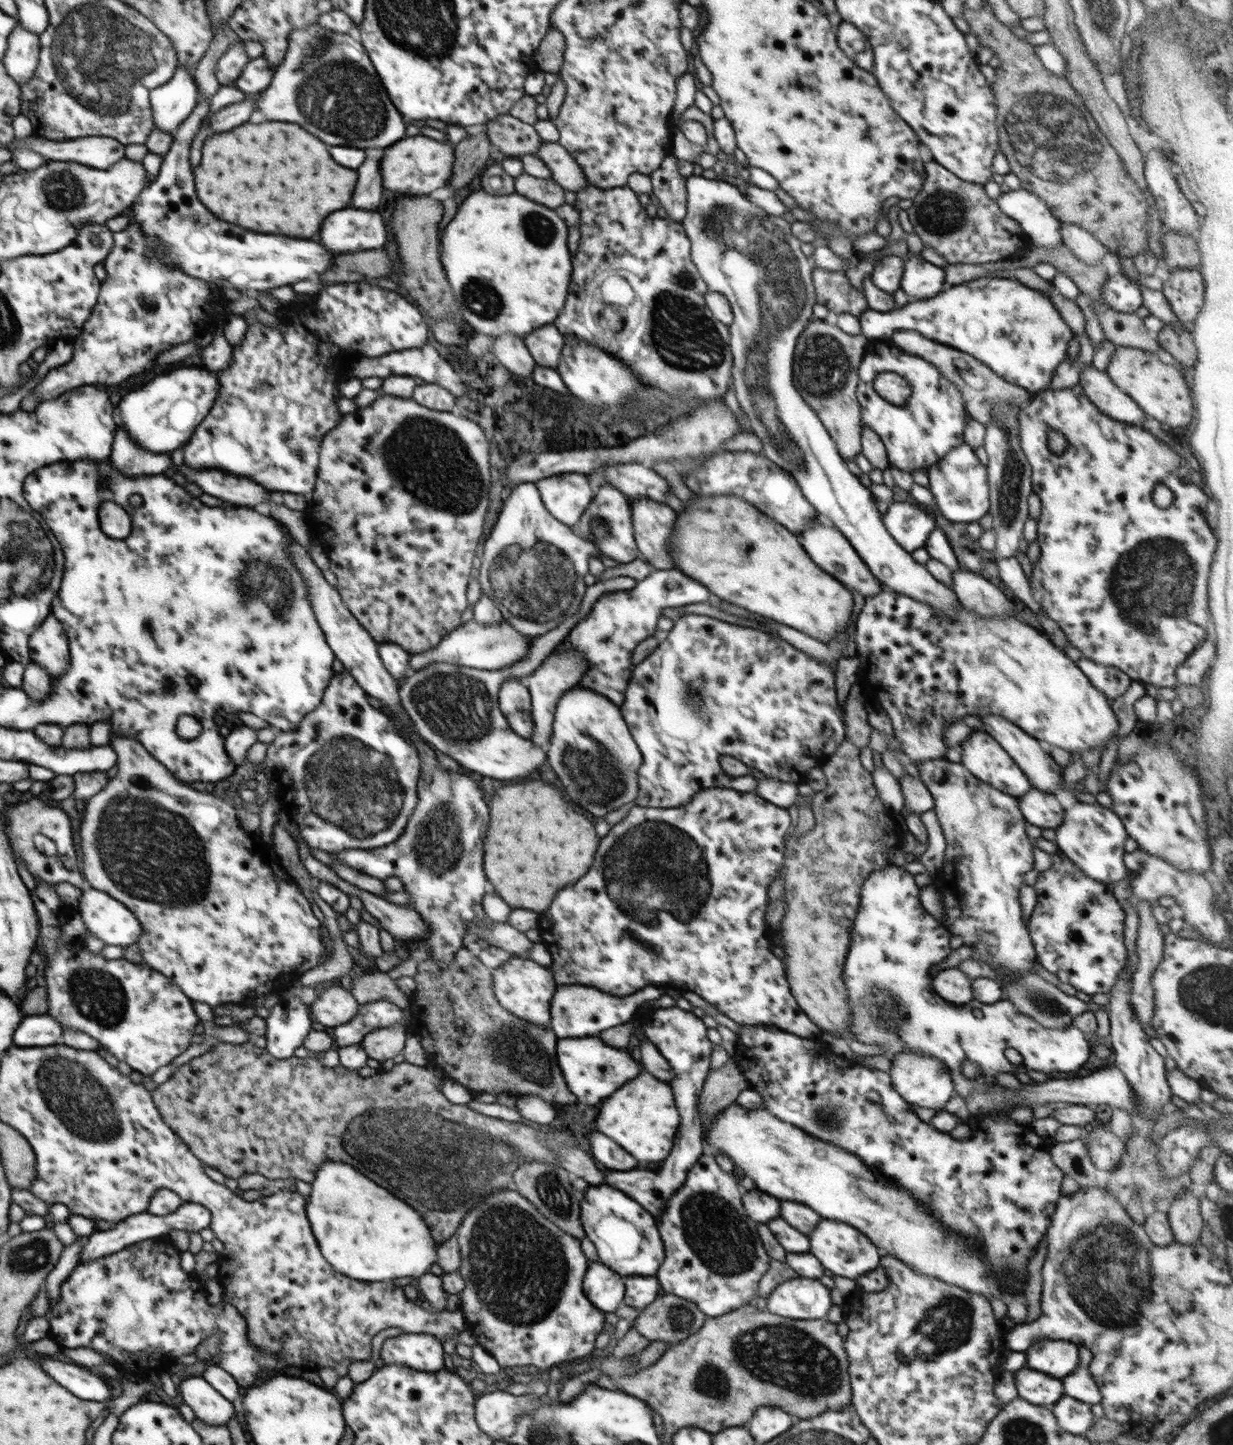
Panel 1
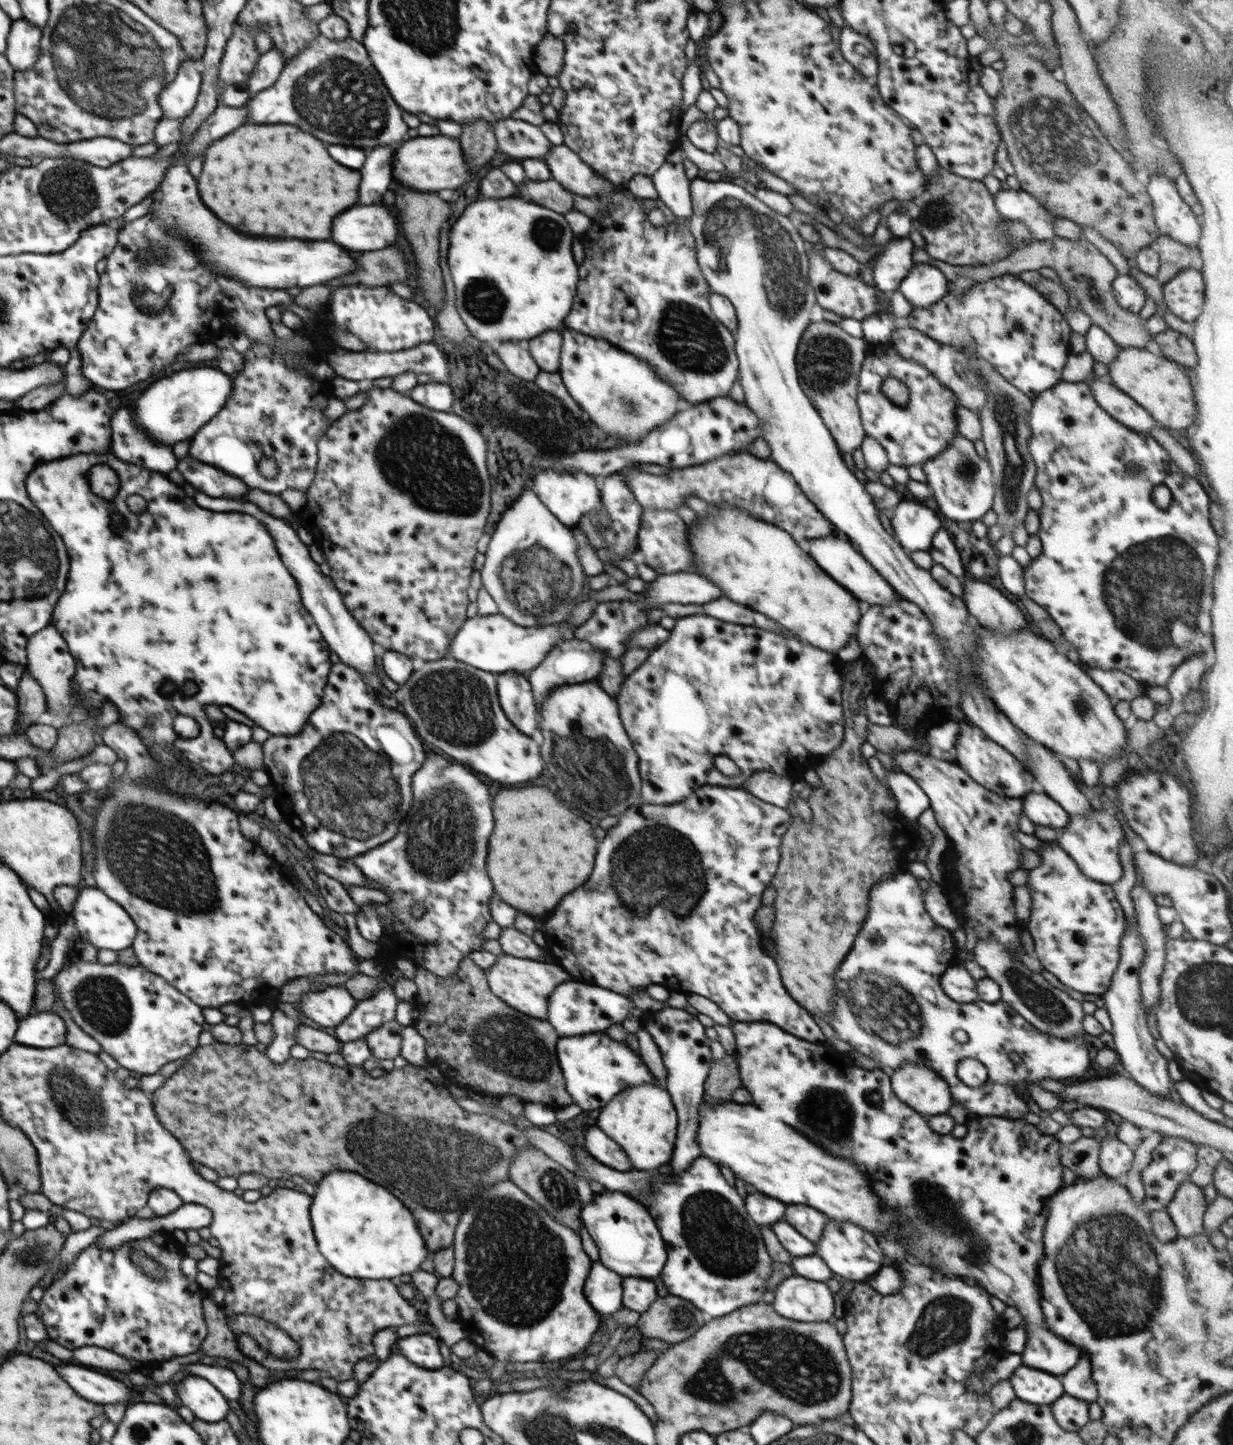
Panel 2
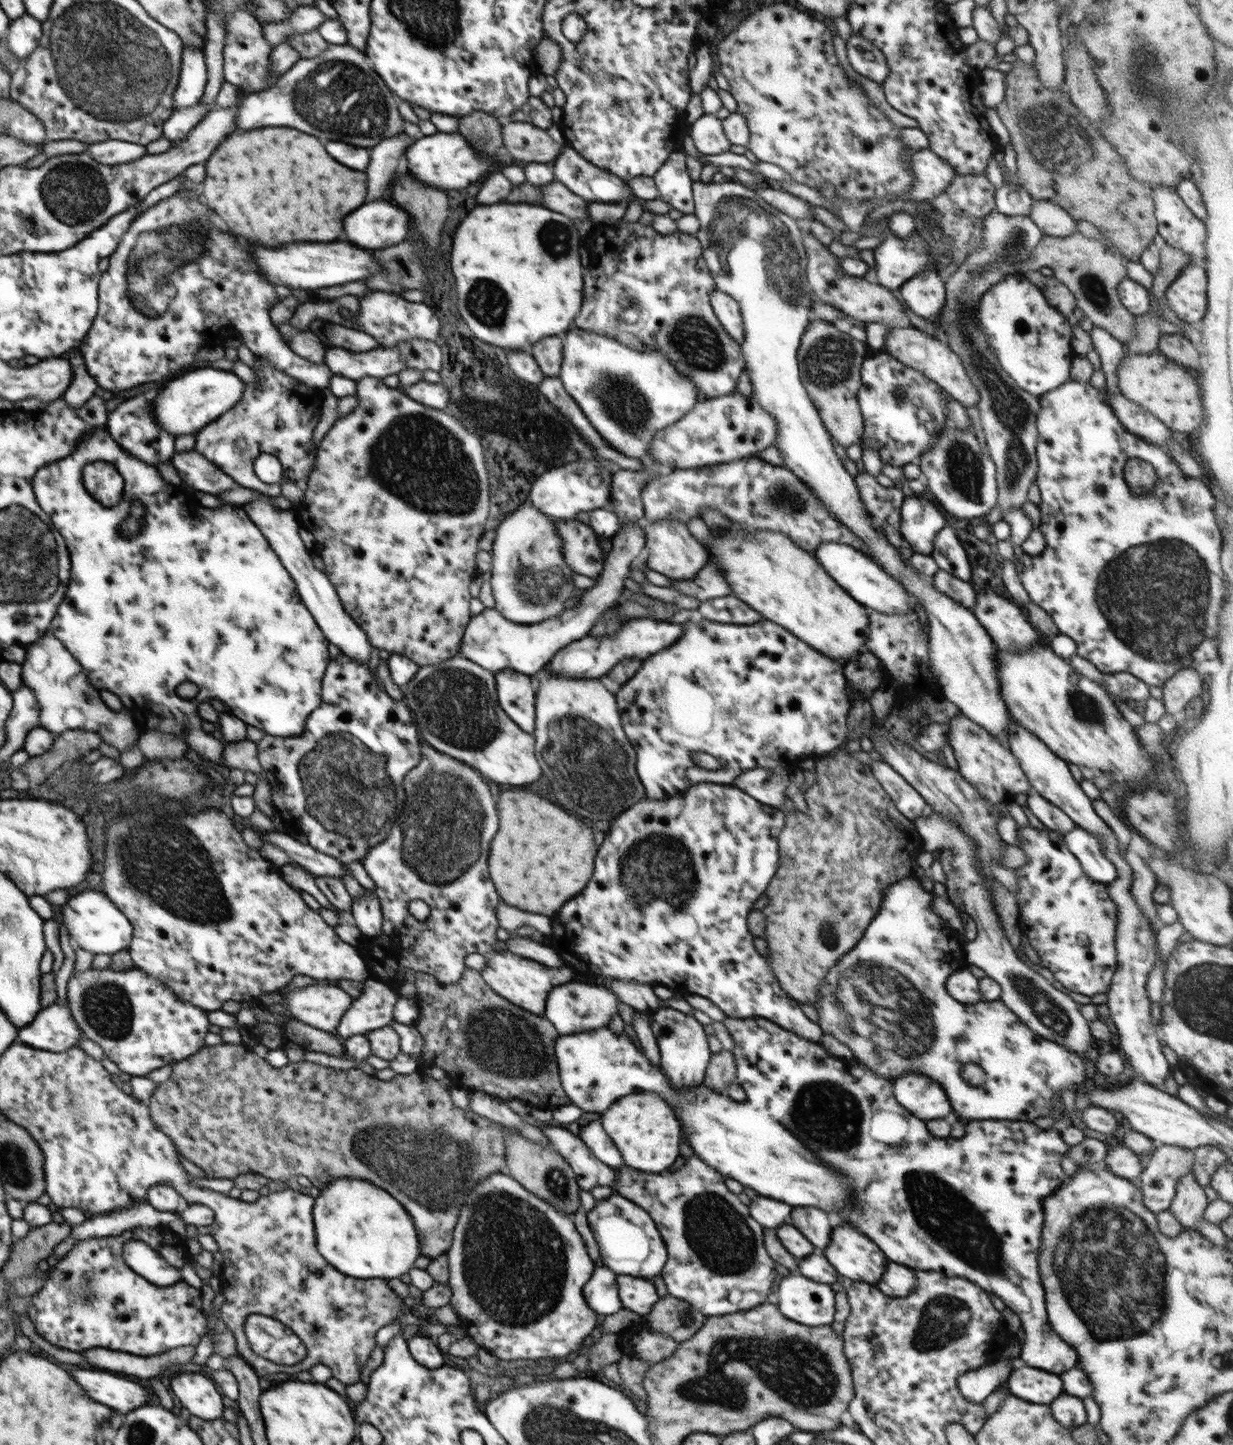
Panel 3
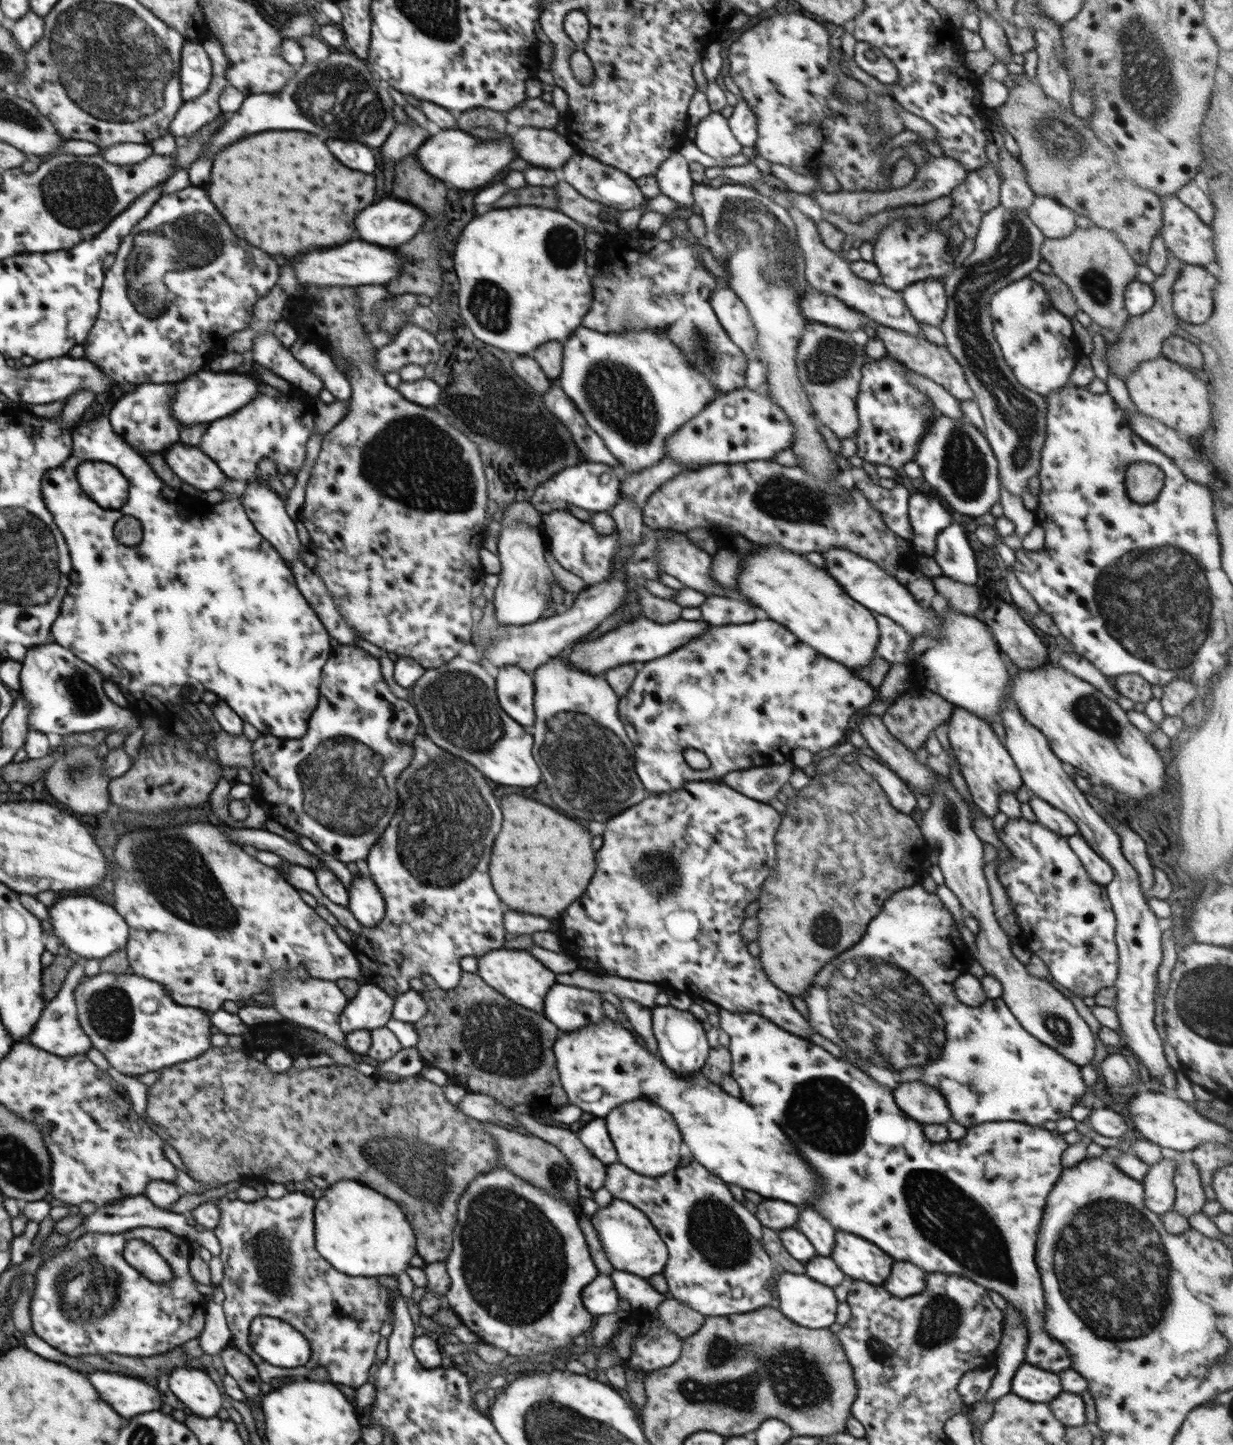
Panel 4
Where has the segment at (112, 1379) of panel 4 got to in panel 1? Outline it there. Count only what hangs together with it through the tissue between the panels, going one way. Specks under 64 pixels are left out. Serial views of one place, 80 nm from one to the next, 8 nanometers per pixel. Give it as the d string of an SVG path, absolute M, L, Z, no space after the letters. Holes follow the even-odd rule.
M37 1354L34 1360L62 1386L66 1386L70 1392L74 1392L78 1398L84 1400L110 1400L112 1399L112 1386L100 1376L94 1376L92 1372L84 1370L81 1365L73 1365L56 1360L45 1354Z

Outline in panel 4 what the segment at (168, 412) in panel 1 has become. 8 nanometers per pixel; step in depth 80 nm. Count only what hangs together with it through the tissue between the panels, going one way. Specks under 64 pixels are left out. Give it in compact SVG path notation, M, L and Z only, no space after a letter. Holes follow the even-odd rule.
M201 369L186 377L186 380L175 383L177 389L171 411L179 420L181 428L189 427L193 424L209 424L215 420L224 419L261 394L257 380L260 380L257 375L253 376L238 372L214 373L210 370Z

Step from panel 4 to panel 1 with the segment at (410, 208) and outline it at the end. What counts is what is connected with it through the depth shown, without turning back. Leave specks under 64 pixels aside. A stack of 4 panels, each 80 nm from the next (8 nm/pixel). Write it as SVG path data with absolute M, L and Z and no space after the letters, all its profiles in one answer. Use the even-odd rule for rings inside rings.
M346 208L324 220L318 240L338 255L382 249L388 240L388 226L374 210Z

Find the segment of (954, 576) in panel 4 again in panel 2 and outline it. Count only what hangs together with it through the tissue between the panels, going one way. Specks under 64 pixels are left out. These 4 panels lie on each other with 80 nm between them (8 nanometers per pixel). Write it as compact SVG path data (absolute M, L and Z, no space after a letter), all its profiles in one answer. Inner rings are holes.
M940 529L934 535L929 553L933 558L933 562L946 568L948 573L960 580L967 576L960 559L960 552L946 530Z

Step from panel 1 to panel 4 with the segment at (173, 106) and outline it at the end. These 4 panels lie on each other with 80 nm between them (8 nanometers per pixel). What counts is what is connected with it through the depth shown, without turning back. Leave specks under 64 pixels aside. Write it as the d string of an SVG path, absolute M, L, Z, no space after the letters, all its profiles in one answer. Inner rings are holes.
M186 41L181 51L180 96L183 102L204 95L212 81L211 61L202 43Z

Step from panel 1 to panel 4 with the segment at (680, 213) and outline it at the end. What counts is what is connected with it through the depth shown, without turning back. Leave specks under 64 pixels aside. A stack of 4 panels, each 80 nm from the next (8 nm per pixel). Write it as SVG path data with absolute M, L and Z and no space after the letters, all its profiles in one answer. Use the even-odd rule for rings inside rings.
M674 153L658 168L654 174L665 195L679 202L682 208L694 207L693 186L689 163L679 153Z

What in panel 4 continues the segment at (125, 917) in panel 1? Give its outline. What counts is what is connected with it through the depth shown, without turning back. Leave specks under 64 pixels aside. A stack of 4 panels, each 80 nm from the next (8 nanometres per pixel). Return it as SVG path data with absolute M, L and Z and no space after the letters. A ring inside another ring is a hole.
M89 894L79 897L62 897L47 908L52 924L52 936L67 946L73 957L84 956L88 959L108 956L124 949L128 940L129 928L118 911Z

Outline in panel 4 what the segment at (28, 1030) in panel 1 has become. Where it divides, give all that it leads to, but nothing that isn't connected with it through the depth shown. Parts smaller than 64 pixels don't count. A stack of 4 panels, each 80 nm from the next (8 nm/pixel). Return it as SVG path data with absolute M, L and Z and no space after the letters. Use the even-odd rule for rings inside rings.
M84 956L76 957L76 963L69 970L66 981L58 994L56 994L56 997L46 1004L36 1027L34 1027L34 1031L27 1036L26 1042L38 1046L44 1052L50 1052L60 1057L86 1056L86 1053L90 1051L92 1048L91 1040L80 1027L76 1012L76 1002L74 1002L74 989L84 977L84 964L86 964L87 959Z

